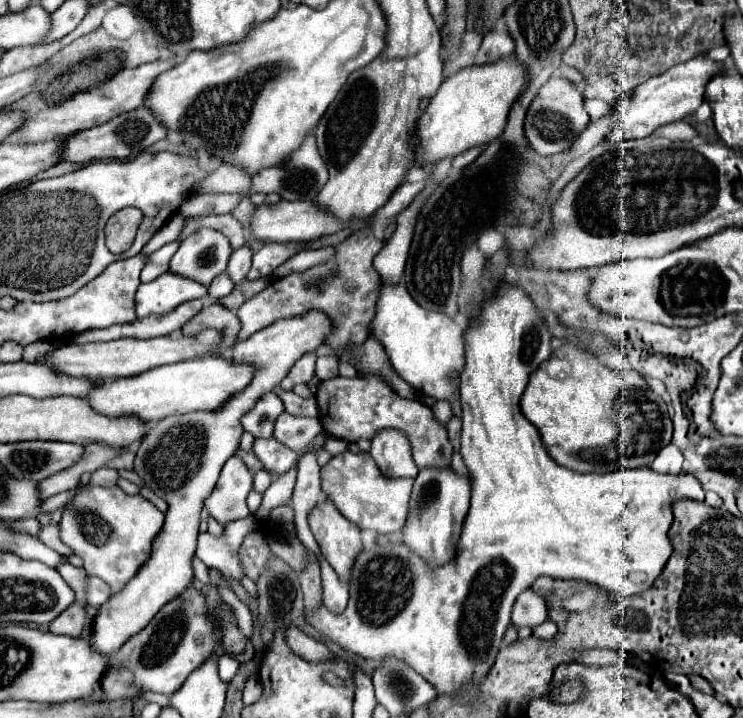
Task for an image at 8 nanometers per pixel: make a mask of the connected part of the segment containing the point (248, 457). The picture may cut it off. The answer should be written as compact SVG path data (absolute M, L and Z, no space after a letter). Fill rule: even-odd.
M238 447L238 451L236 451L236 455L244 461L244 465L252 471L252 473L256 473L256 471L260 471L260 469L264 469L264 465L258 461L258 457L252 453L252 451L242 451L240 447Z

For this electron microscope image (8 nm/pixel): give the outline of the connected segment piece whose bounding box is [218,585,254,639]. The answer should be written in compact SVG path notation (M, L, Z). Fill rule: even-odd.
M220 585L218 591L220 591L224 603L228 603L228 605L234 609L234 615L236 615L236 621L238 621L240 631L242 631L248 639L252 639L252 635L254 635L254 625L252 625L252 613L250 613L250 609L248 609L226 585Z

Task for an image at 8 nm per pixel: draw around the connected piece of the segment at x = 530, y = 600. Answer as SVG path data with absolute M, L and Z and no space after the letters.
M530 587L522 591L512 609L512 623L520 627L536 627L548 619L544 599Z

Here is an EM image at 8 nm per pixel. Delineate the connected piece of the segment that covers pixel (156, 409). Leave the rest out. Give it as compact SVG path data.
M228 357L190 359L172 365L162 365L134 377L108 379L96 387L86 399L106 415L140 415L148 423L156 423L170 415L192 411L216 411L230 397L240 393L254 377L256 367L250 363L236 363Z

